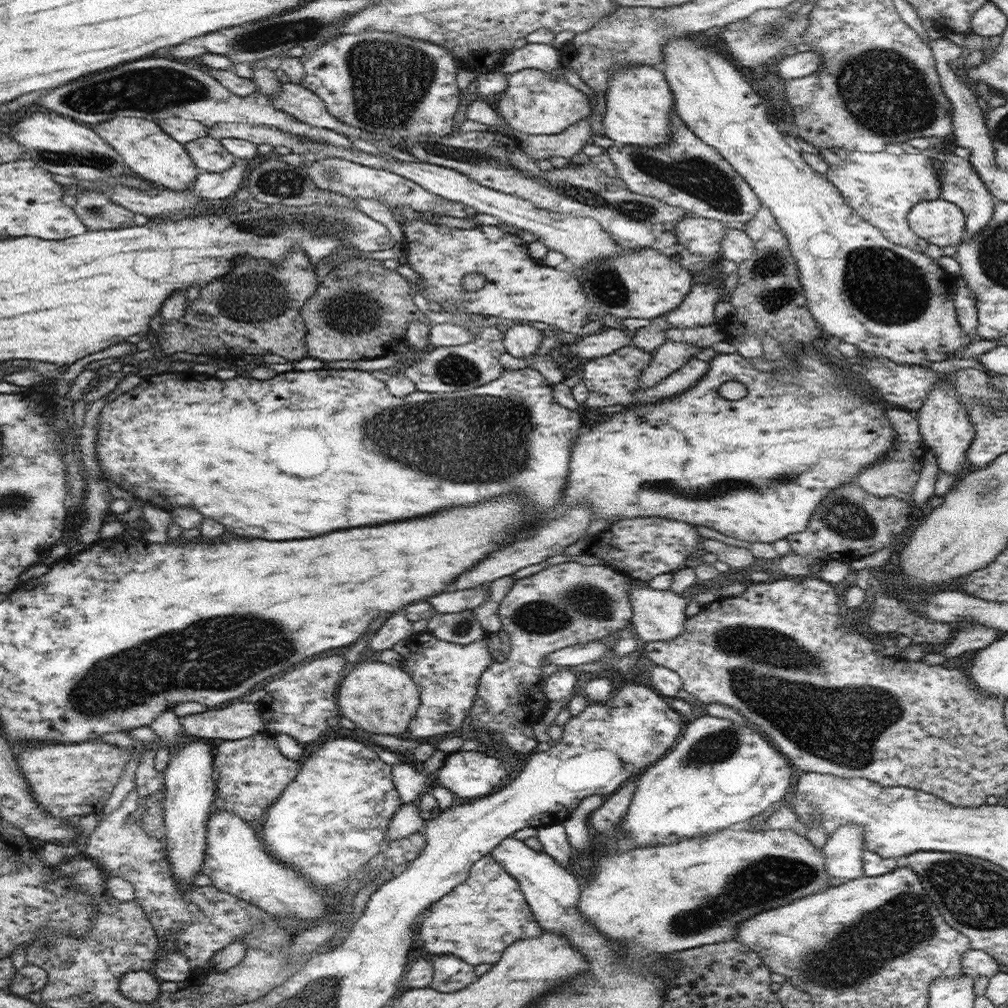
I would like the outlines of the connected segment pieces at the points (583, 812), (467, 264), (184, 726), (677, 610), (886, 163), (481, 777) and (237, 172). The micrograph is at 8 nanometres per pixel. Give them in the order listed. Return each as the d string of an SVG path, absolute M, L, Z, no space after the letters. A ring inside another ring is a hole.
M590 795L571 812L568 820L563 822L569 843L573 846L576 854L586 853L589 850L590 839L588 837L588 818L594 809L598 808L606 799L602 795Z
M418 213L422 216L420 219L409 220L403 216L399 223L405 236L404 262L419 274L420 290L427 301L438 302L442 308L460 309L470 314L499 316L514 321L546 322L576 335L580 335L582 326L590 322L588 315L591 313L588 309L591 306L576 273L536 263L528 255L528 245L517 234L506 233L498 225L476 225L472 229L450 228L434 222L434 216L442 214ZM471 272L481 272L487 278L486 284L474 293L463 290L461 285L464 276Z
M240 701L226 708L208 708L205 712L190 714L179 719L183 735L188 735L192 739L198 740L211 738L222 738L224 741L230 739L240 740L266 730L258 703L254 702Z
M638 580L629 586L629 599L633 610L631 634L638 635L644 642L670 640L683 631L689 599L674 594L671 589L658 590L649 585L644 586L644 583L638 584Z
M821 148L819 156L828 163L827 173L829 181L834 184L844 201L848 203L866 222L873 224L881 230L881 235L894 244L905 246L910 250L924 252L929 242L920 238L910 227L908 215L911 208L922 201L939 200L941 186L938 171L933 162L934 151L924 149L919 154L903 153L894 155L886 152L860 152L847 151L843 148Z
M476 750L447 754L437 770L440 785L462 798L486 796L502 782L506 769L500 759Z
M237 158L232 168L224 173L199 172L196 180L192 183L191 190L198 194L201 199L220 200L235 196L244 186L244 170L247 161L244 158Z

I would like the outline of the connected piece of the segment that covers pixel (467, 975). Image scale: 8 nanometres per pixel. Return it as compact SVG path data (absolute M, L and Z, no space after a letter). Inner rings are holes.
M452 954L433 957L434 976L429 984L438 992L456 992L466 988L477 979L476 967Z

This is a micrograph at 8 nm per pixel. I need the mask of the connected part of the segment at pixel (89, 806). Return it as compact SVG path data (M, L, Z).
M102 740L56 743L22 749L16 756L33 797L52 816L91 818L101 812L118 784L132 753Z

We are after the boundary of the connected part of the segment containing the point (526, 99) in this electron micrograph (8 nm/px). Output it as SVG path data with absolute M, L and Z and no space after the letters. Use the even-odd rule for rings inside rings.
M524 68L509 74L507 87L496 109L499 116L515 131L551 136L591 116L594 104L588 98L578 88L570 85L566 77L535 68Z

